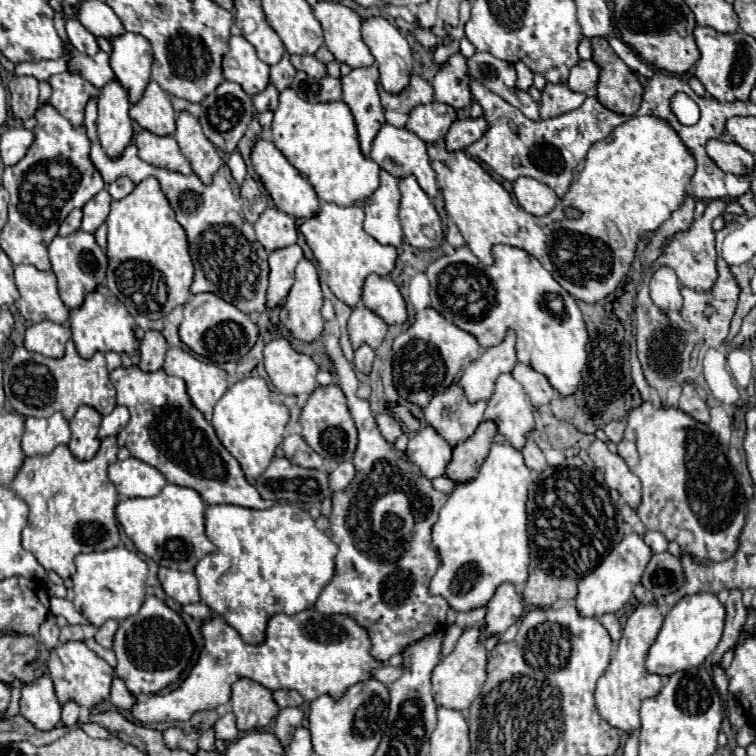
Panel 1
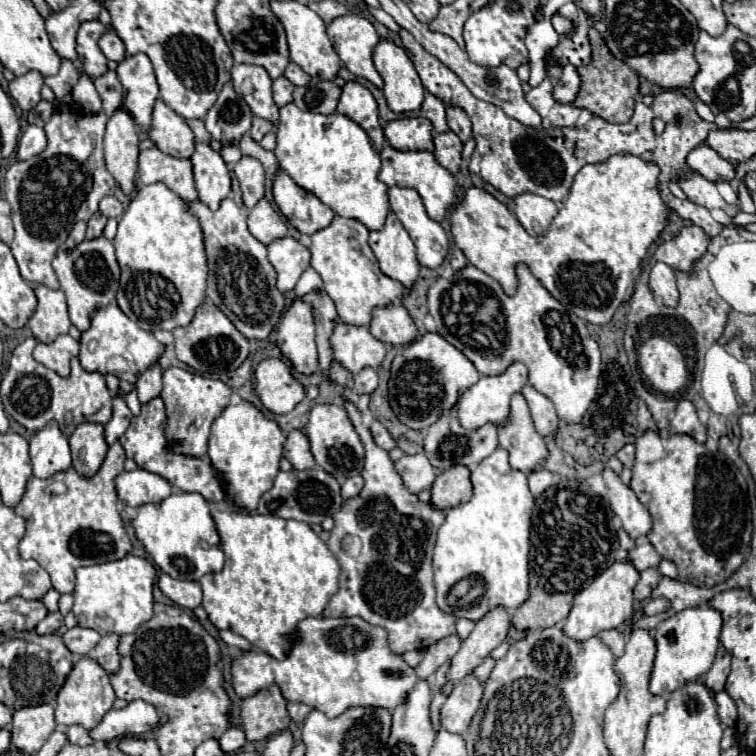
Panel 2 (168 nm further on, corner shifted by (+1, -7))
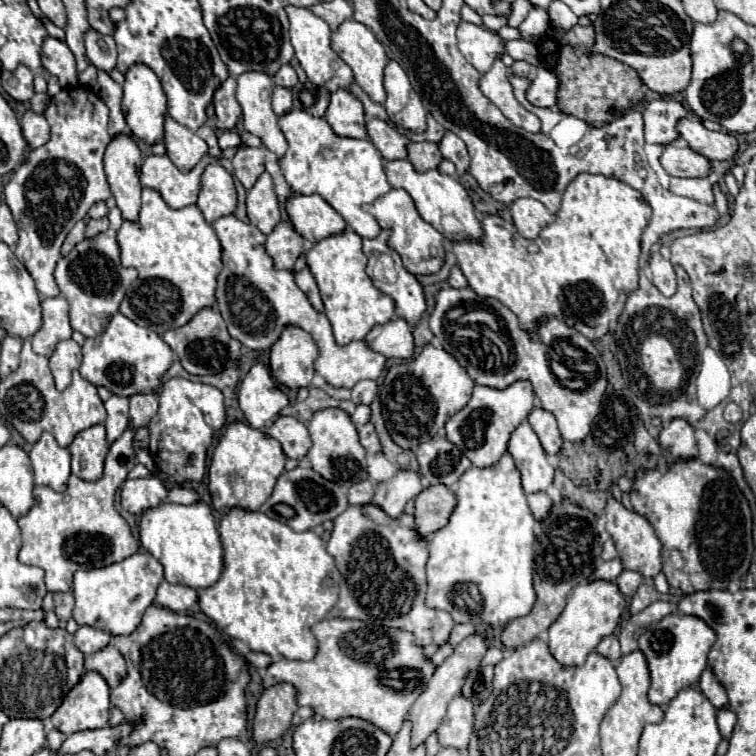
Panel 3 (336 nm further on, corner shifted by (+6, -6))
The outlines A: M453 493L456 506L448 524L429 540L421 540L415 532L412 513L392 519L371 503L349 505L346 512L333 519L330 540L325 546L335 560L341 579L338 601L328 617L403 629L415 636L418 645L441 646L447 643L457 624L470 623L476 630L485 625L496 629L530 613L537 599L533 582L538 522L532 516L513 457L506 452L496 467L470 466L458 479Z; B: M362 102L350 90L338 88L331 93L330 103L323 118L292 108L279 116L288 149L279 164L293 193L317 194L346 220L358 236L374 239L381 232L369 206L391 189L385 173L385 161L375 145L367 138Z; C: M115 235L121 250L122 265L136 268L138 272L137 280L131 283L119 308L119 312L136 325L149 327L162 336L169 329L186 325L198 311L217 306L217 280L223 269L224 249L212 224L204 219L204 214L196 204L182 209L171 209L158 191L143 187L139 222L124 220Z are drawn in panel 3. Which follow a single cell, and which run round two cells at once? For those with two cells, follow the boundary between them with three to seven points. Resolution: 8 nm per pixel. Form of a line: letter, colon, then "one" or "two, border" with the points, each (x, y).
A: two, border (427, 540), (424, 603), (429, 608), (444, 610), (456, 624)
B: two, border (323, 118), (331, 130), (340, 136), (367, 138)
C: one

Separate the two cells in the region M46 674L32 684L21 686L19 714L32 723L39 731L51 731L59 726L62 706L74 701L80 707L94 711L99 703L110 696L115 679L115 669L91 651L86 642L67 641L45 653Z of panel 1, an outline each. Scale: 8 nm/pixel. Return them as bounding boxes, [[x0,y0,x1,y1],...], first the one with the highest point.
[[45,641,115,711],[19,674,62,731]]

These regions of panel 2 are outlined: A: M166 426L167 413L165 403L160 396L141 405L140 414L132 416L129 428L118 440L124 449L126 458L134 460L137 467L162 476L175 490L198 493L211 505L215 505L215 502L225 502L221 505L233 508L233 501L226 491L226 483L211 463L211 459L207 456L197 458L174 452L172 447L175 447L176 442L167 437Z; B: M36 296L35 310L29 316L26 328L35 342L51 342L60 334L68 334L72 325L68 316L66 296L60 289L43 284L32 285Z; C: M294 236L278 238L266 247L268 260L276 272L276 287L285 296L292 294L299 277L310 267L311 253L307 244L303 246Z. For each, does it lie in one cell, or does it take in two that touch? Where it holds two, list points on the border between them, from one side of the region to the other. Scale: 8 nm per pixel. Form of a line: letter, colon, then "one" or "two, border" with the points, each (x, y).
A: one
B: one
C: one

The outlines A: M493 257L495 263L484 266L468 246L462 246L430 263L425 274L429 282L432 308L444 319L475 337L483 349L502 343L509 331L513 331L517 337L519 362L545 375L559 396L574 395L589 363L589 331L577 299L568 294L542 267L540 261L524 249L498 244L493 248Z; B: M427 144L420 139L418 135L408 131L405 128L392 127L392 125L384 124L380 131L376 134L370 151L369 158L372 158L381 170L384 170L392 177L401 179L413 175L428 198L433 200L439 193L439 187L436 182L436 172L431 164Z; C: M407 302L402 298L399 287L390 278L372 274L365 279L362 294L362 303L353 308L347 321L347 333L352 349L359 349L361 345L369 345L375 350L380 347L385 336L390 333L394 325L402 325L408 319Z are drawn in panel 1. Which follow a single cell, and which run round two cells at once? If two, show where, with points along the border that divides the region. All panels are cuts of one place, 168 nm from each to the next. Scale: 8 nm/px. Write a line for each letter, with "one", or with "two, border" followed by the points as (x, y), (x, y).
A: one
B: one
C: two, border (362, 302), (376, 314), (391, 327)

